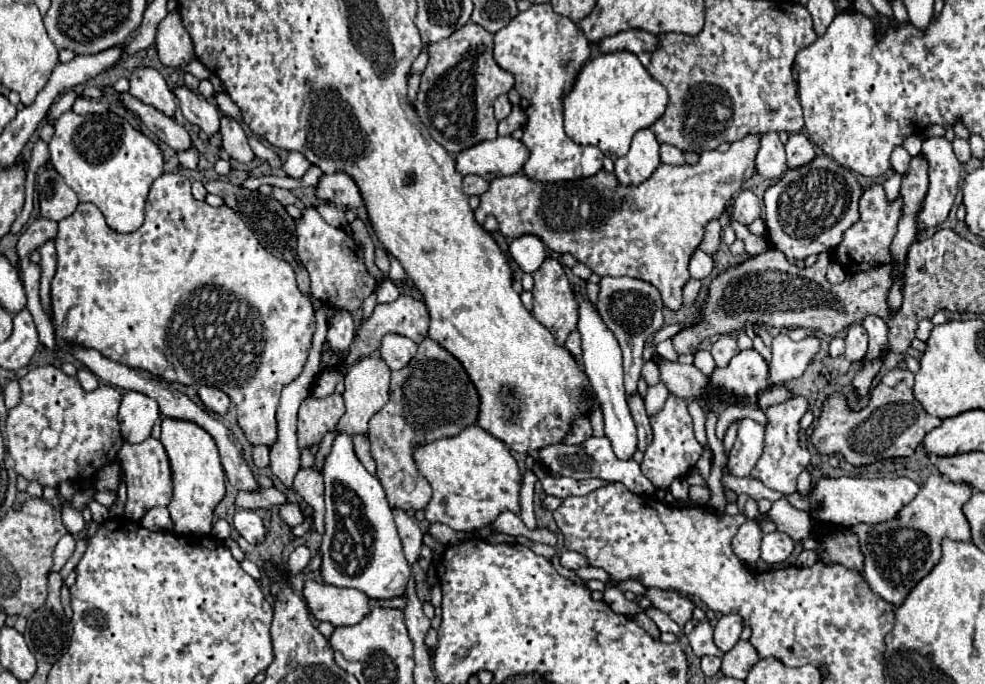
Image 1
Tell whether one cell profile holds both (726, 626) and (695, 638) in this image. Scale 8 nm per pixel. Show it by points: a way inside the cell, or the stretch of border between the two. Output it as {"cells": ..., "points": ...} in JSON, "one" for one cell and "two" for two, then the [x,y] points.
{"cells":"two","points":[[713,622],[715,644],[724,653]]}

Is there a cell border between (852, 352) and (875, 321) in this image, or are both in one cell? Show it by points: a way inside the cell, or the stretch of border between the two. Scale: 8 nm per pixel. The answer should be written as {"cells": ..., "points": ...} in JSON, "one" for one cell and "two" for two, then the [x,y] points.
{"cells":"two","points":[[862,323],[862,325],[865,327],[865,330],[867,330],[868,334],[867,355],[865,356],[865,358],[863,358],[862,362]]}

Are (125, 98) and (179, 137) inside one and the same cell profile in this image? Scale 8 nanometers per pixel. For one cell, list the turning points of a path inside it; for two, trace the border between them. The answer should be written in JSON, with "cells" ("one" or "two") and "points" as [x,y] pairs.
{"cells":"one","points":[[172,130]]}

